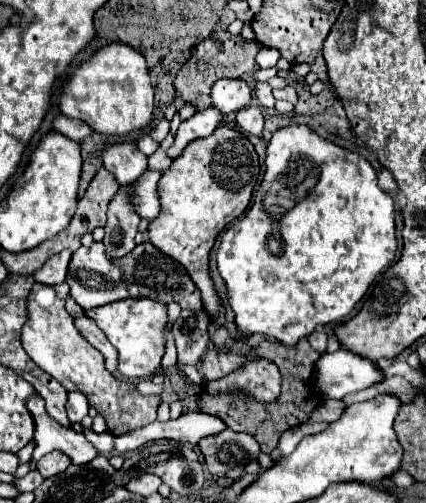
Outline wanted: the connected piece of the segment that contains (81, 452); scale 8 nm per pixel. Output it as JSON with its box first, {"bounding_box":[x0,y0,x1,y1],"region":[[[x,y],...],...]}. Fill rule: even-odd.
{"bounding_box":[29,396,99,470],"region":[[[33,396],[33,400],[29,400],[29,410],[33,412],[35,418],[35,442],[37,442],[37,448],[33,450],[33,458],[29,462],[31,470],[45,454],[53,450],[61,450],[67,456],[71,456],[73,464],[87,464],[89,460],[93,460],[93,456],[99,454],[83,434],[77,434],[73,428],[65,428],[57,424],[53,418],[49,418],[41,396]]]}

